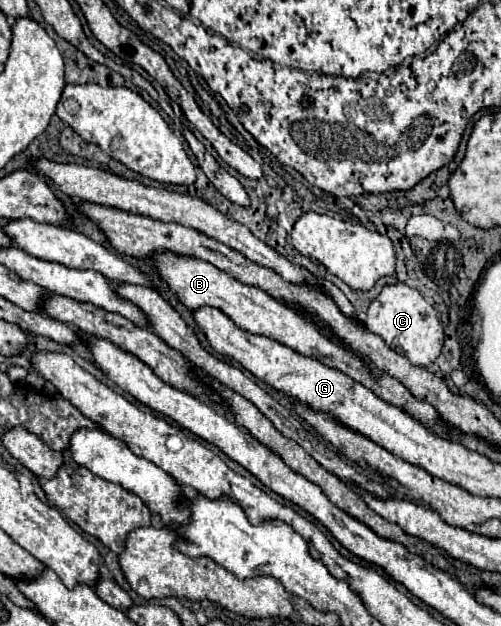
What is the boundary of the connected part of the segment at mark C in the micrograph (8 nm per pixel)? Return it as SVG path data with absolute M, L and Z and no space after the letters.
M402 282L382 288L382 292L368 306L364 324L370 332L378 334L390 348L396 350L400 346L414 366L428 366L440 356L444 334L434 308L420 296L416 288L410 288Z

